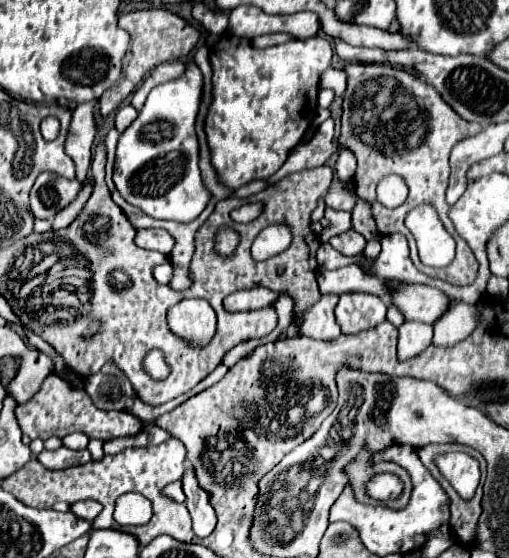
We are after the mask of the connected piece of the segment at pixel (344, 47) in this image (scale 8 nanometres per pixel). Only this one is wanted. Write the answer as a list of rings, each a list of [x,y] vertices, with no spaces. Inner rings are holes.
[[[333,39],[333,49],[335,53],[343,59],[343,61],[361,61],[361,63],[369,63],[369,51],[371,49],[363,49],[363,47],[351,47],[341,39]]]

